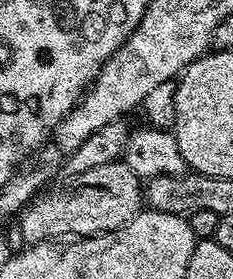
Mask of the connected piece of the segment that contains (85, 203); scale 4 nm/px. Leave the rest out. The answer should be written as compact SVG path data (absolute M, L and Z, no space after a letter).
M121 160L95 165L74 175L63 191L44 191L35 196L18 215L21 242L38 242L59 238L91 237L93 234L117 230L138 215L143 208L145 192L141 179Z

